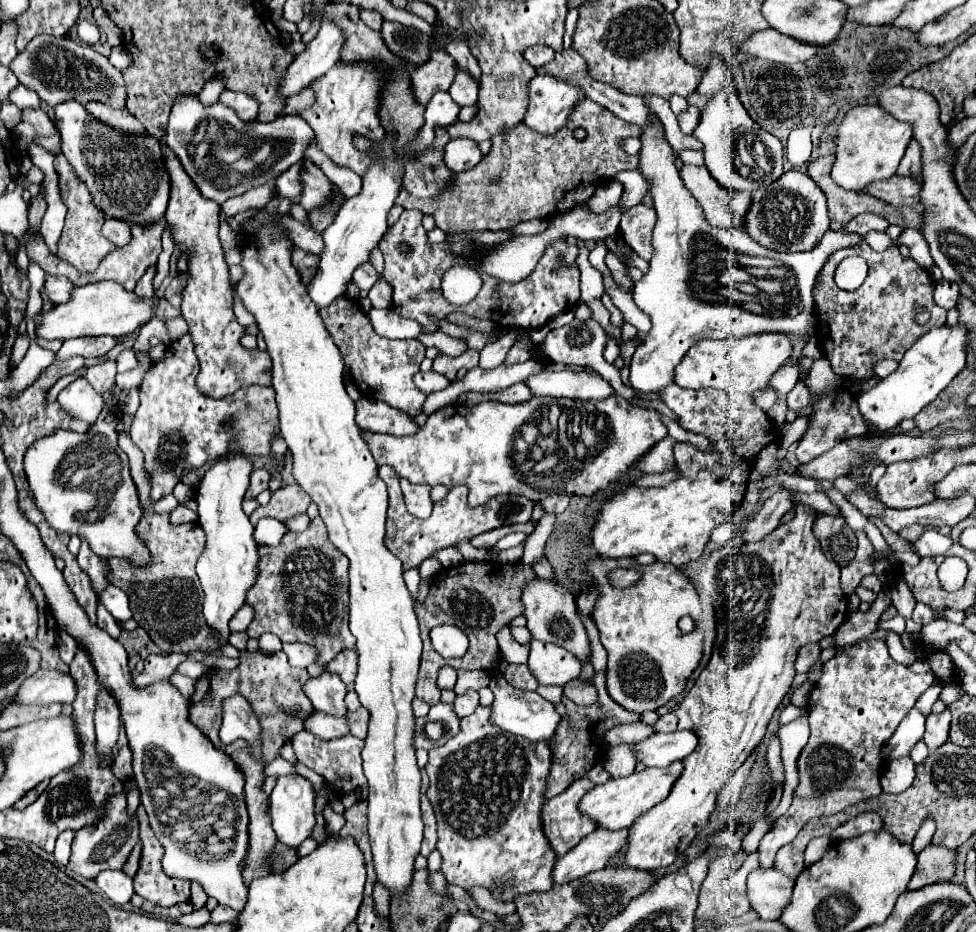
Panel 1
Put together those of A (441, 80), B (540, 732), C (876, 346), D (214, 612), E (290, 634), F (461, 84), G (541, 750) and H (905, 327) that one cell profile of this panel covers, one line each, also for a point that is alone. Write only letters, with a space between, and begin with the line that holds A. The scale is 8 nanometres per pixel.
A
B
C H
D
E
F
G

